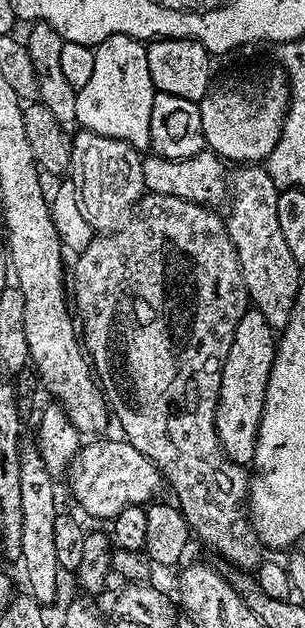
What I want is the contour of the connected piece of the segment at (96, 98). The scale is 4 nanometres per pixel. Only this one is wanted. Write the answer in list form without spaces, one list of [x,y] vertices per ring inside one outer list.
[[[111,35],[100,45],[93,49],[95,55],[95,68],[91,70],[91,79],[82,88],[77,90],[77,98],[75,99],[75,115],[77,116],[77,124],[82,130],[90,133],[99,133],[107,135],[111,139],[123,139],[123,143],[132,145],[138,151],[145,151],[150,148],[149,132],[151,131],[151,107],[153,106],[153,94],[155,92],[153,87],[153,80],[151,79],[151,71],[147,67],[147,48],[142,42],[138,41],[136,37],[128,37],[127,35]]]

